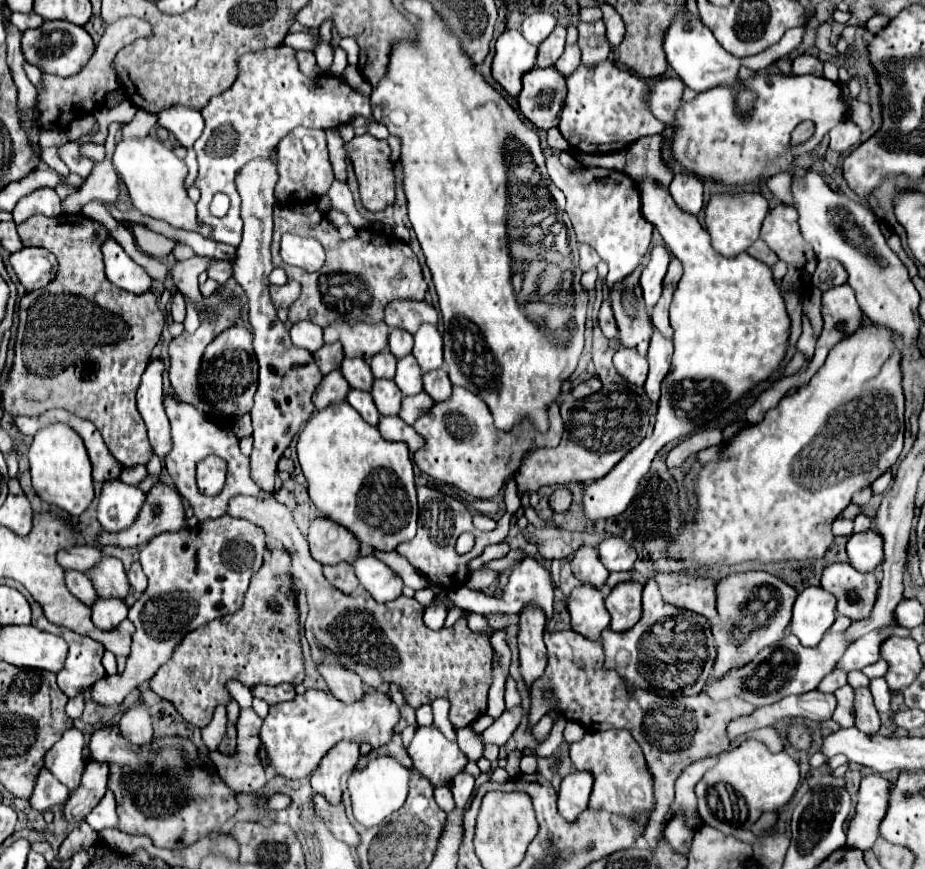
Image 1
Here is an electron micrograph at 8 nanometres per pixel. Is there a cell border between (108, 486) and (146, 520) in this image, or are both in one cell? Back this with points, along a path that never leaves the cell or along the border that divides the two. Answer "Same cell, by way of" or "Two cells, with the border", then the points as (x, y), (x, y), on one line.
Two cells, with the border (104, 530), (117, 532), (132, 525), (145, 502), (146, 493)

